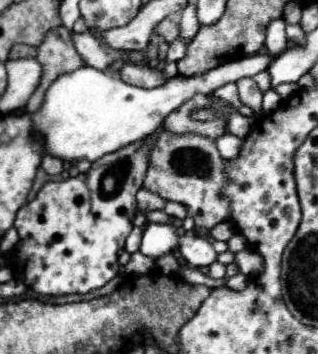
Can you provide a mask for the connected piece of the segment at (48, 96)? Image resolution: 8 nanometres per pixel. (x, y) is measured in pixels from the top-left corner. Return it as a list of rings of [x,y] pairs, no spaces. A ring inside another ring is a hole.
[[[259,52],[253,56],[225,62],[203,76],[193,76],[193,78],[175,76],[159,88],[131,86],[111,72],[103,72],[91,66],[81,66],[73,72],[61,74],[47,88],[41,108],[31,114],[33,136],[37,136],[43,142],[45,154],[57,156],[63,162],[79,162],[79,160],[95,162],[105,154],[117,152],[119,148],[139,142],[149,134],[153,134],[161,126],[163,118],[171,110],[177,110],[187,98],[199,92],[213,94],[219,86],[227,82],[237,82],[239,78],[255,76],[267,70],[267,66],[275,58],[277,56]]]

